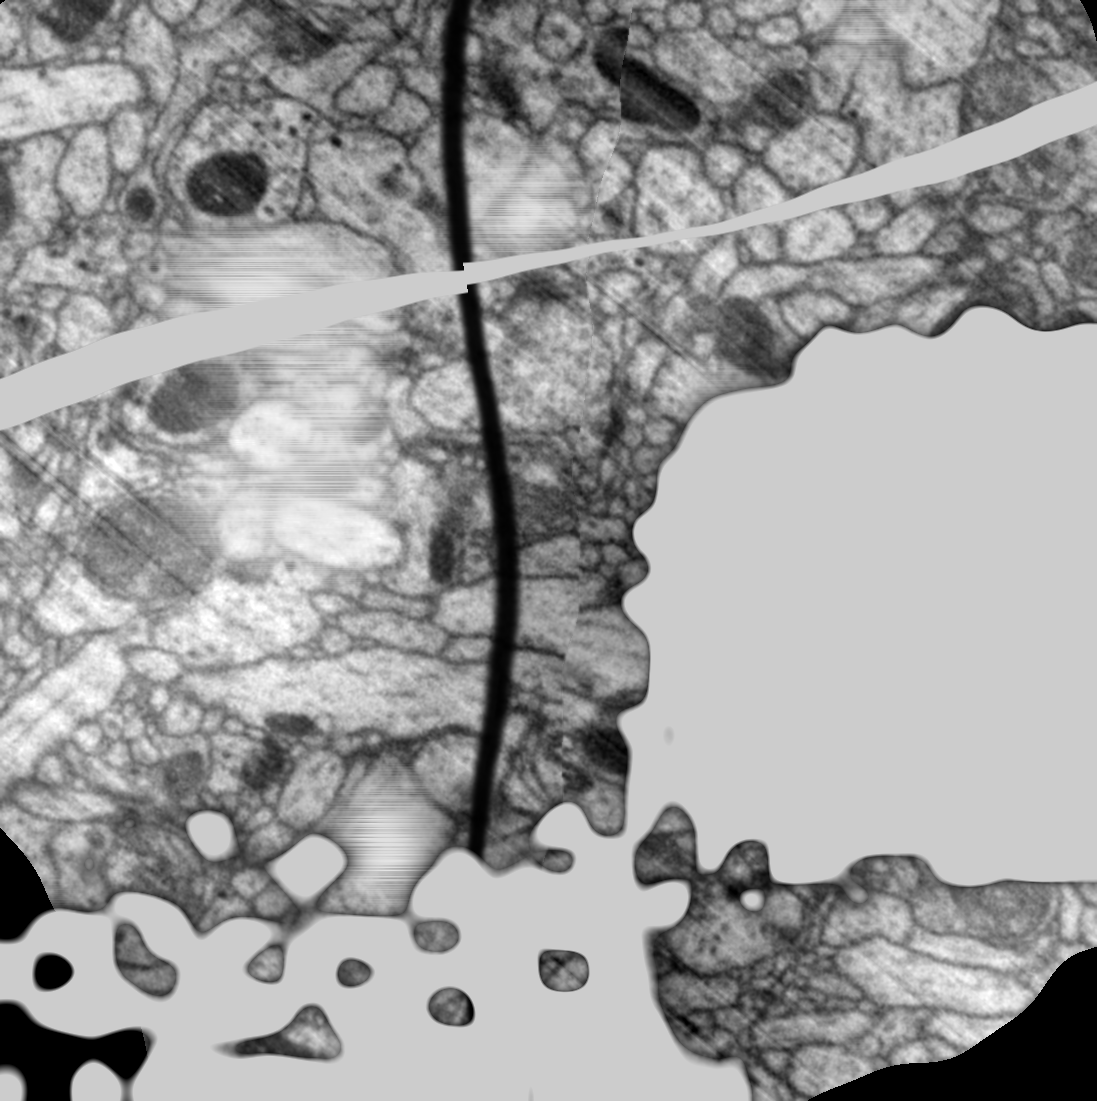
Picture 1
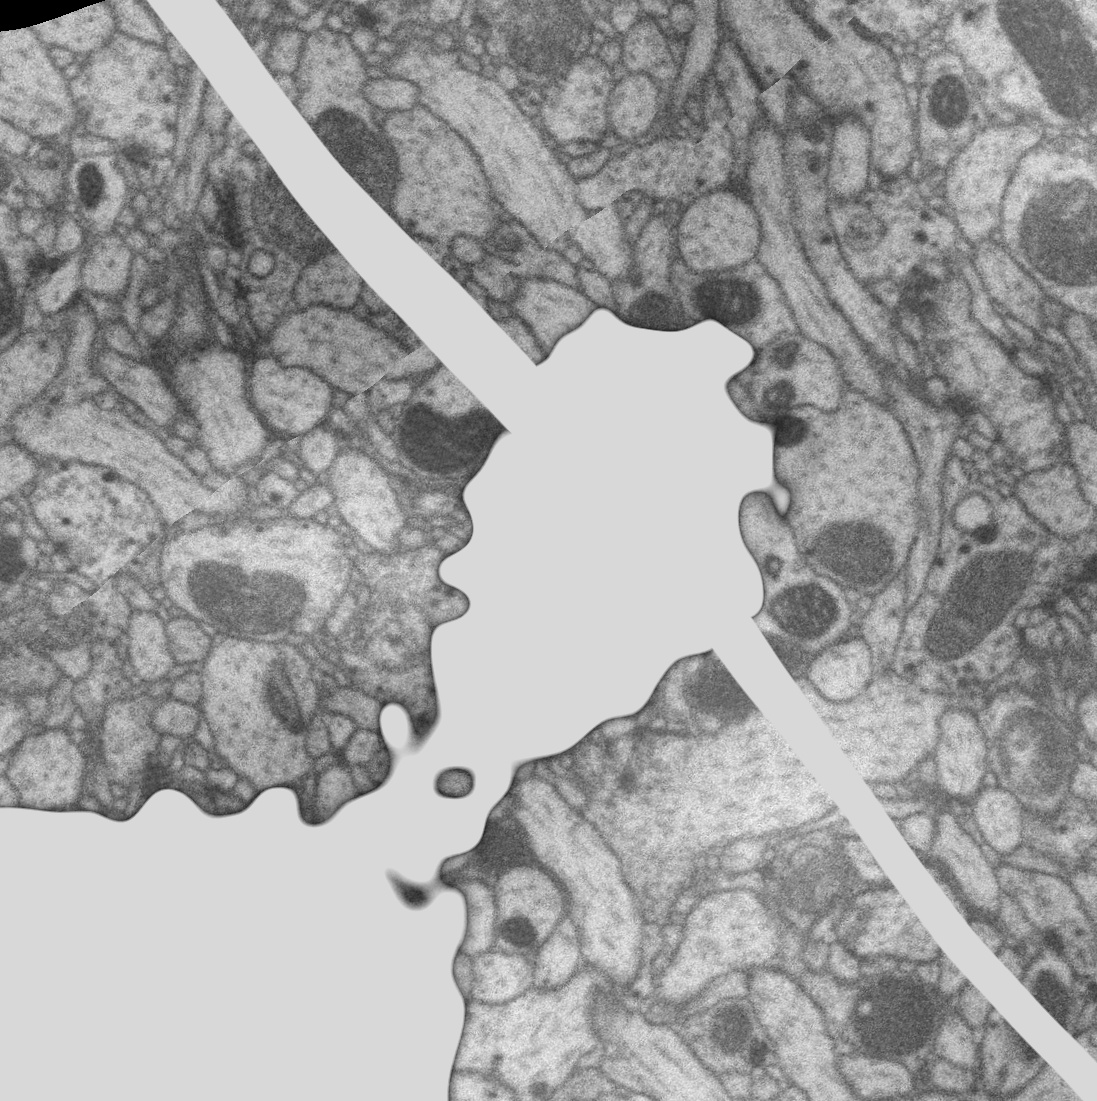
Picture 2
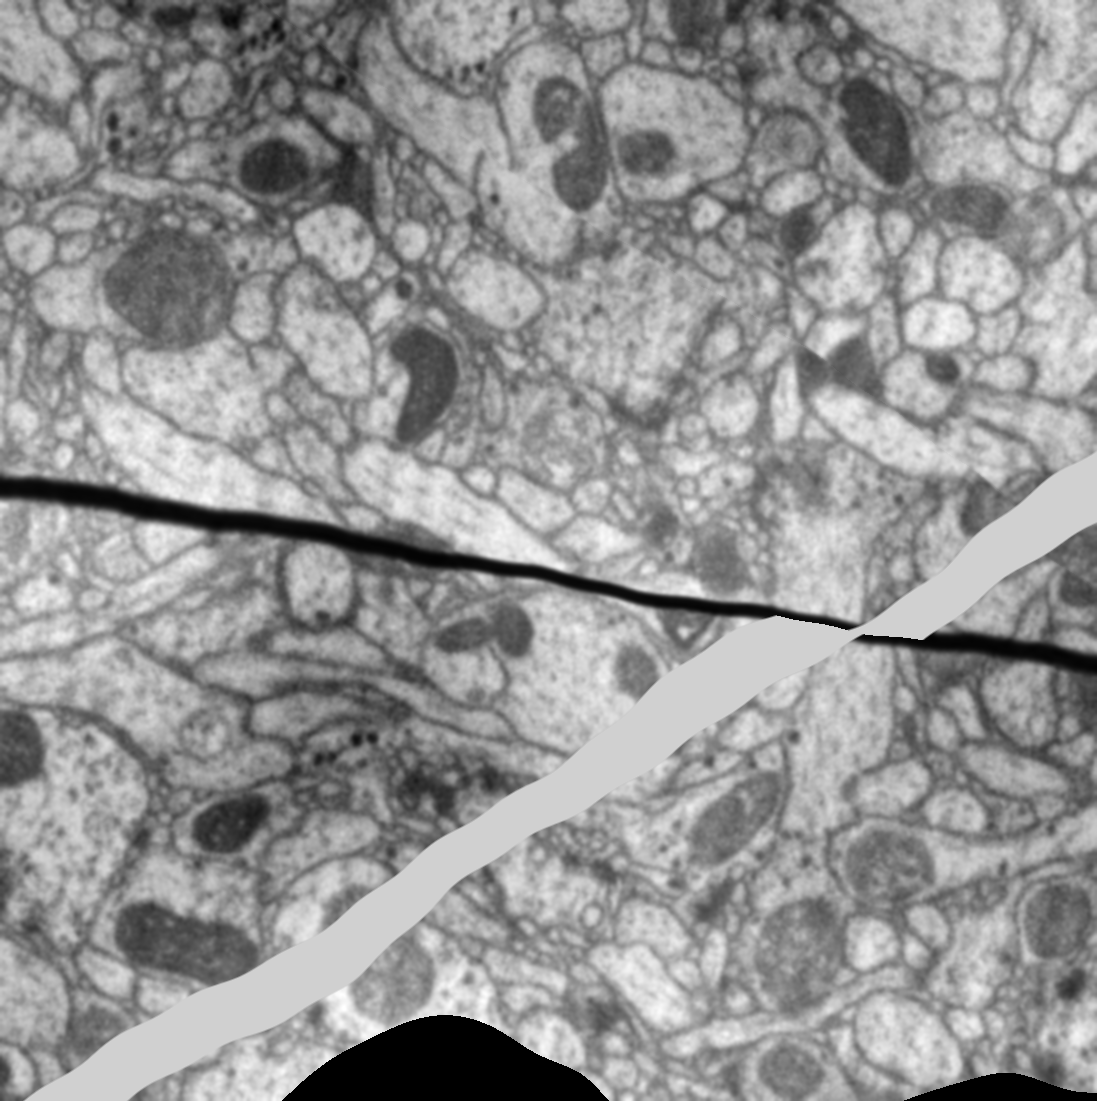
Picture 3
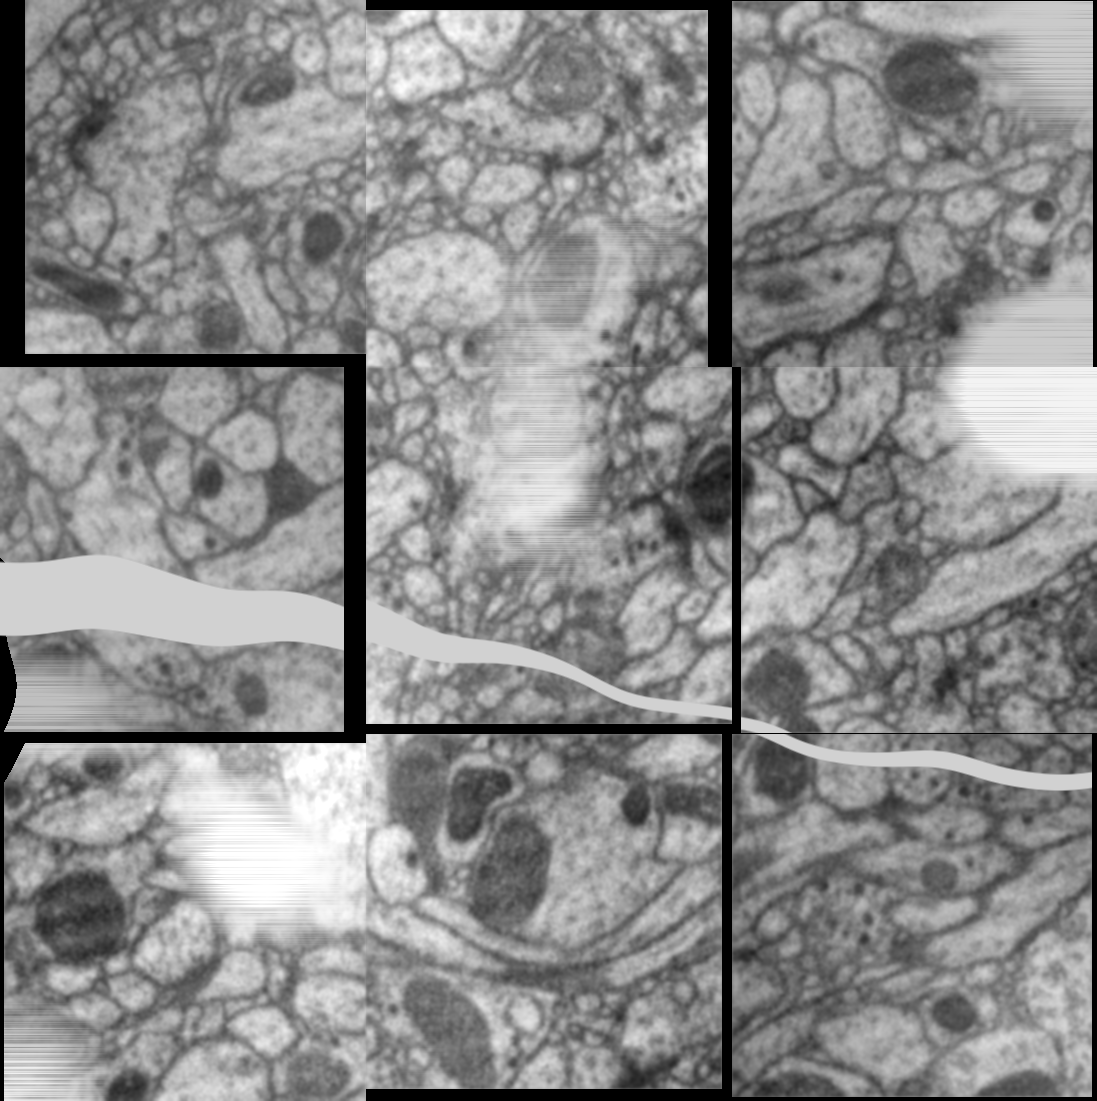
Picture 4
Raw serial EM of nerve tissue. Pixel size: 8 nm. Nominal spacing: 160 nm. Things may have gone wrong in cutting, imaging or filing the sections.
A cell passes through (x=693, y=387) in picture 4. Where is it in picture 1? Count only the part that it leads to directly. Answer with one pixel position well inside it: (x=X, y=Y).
(x=466, y=396)

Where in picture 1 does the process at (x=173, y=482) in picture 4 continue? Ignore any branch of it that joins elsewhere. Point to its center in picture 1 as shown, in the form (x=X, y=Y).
(x=867, y=214)

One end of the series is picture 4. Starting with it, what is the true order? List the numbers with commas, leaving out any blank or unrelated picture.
4, 2, 3, 1

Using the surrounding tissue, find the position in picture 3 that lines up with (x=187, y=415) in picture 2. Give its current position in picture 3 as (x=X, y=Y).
(x=348, y=137)

